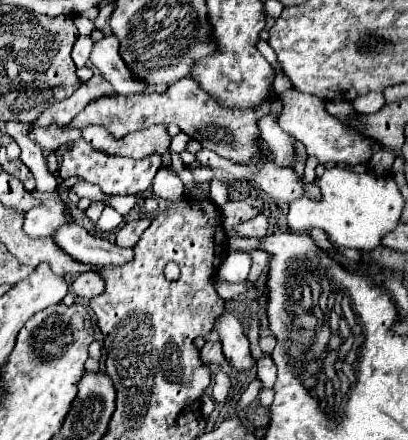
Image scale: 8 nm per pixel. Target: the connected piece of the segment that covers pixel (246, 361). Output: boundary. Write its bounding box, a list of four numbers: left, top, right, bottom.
[217,312,255,372]

